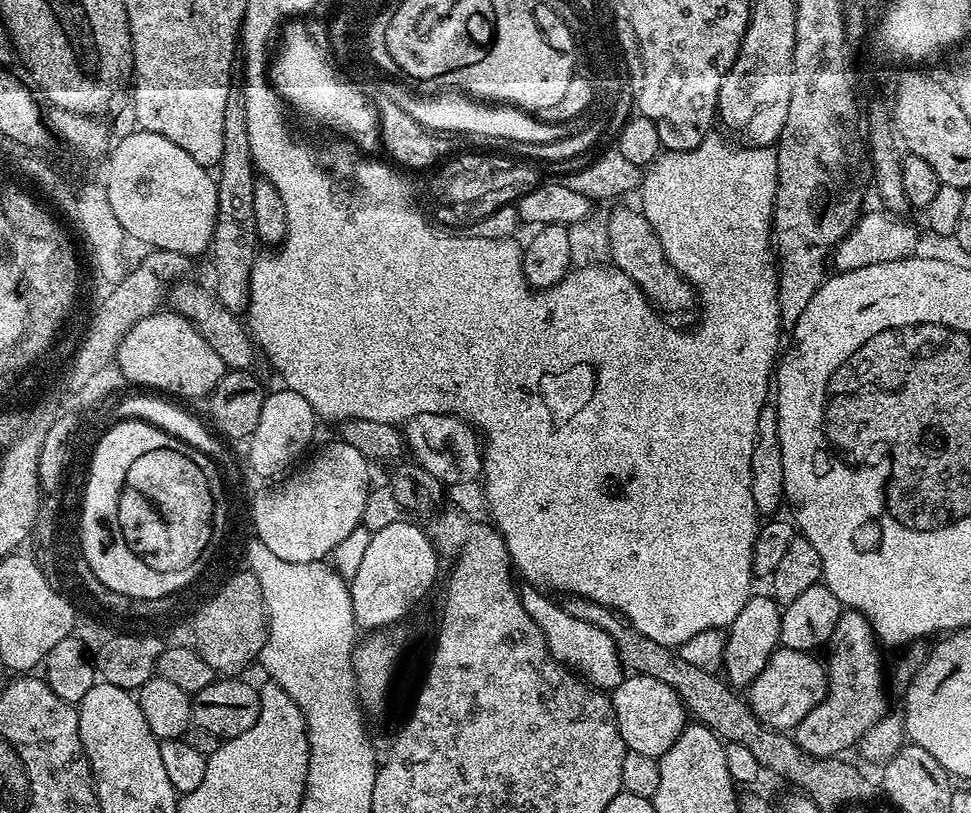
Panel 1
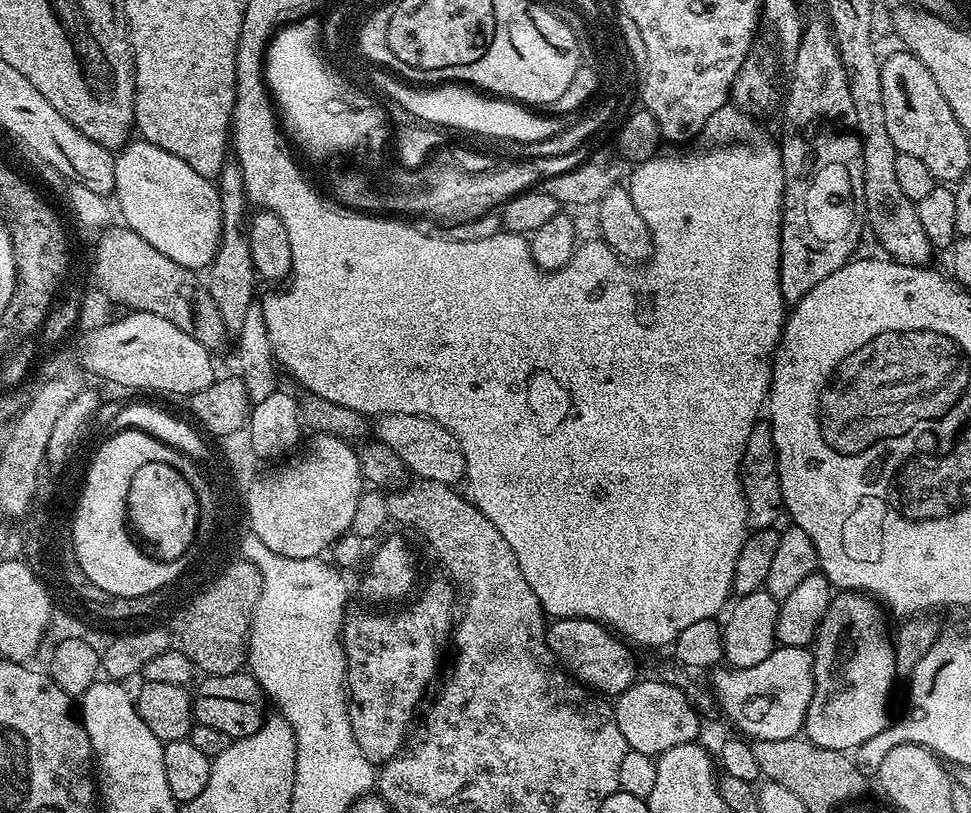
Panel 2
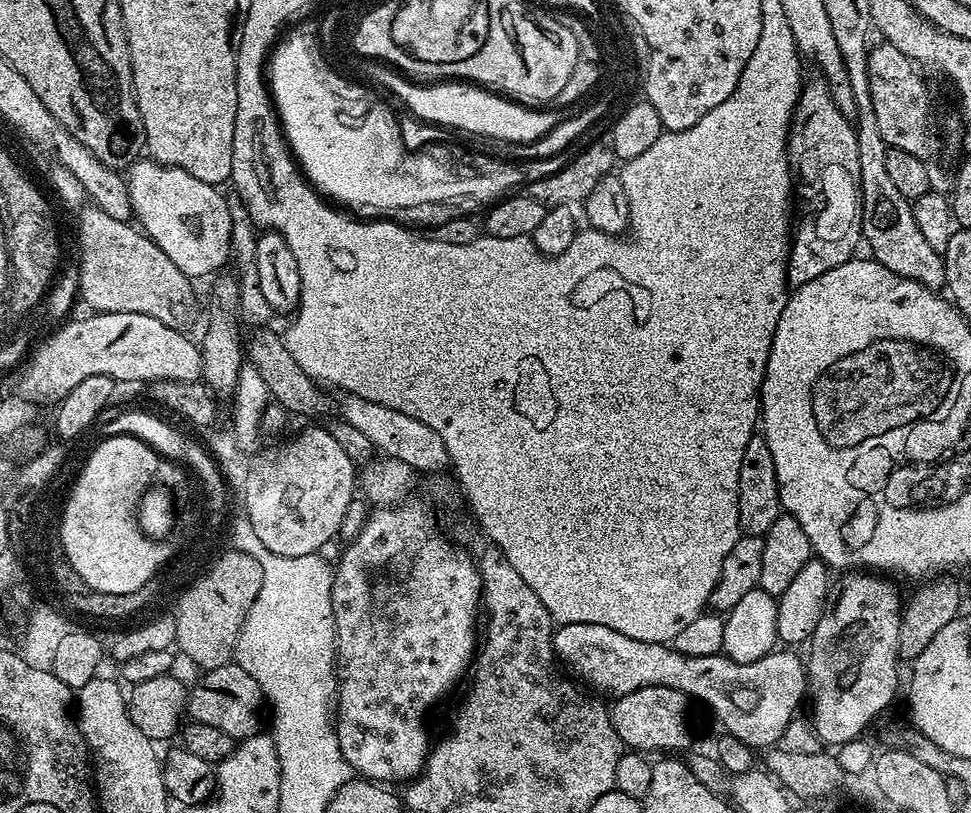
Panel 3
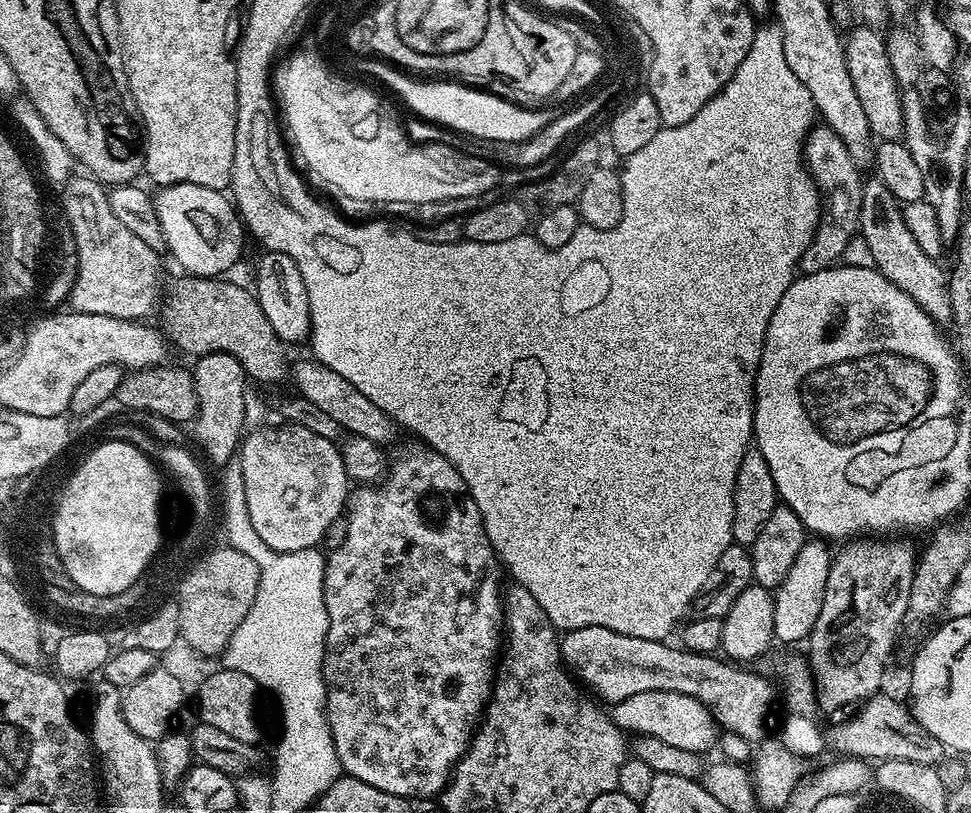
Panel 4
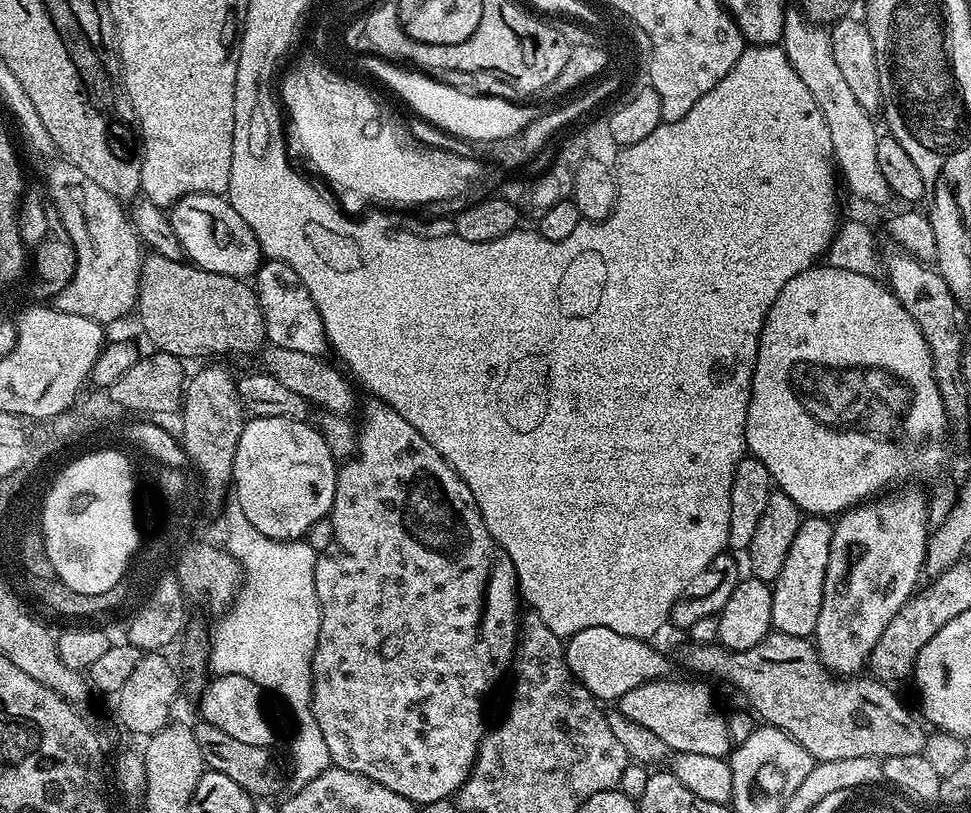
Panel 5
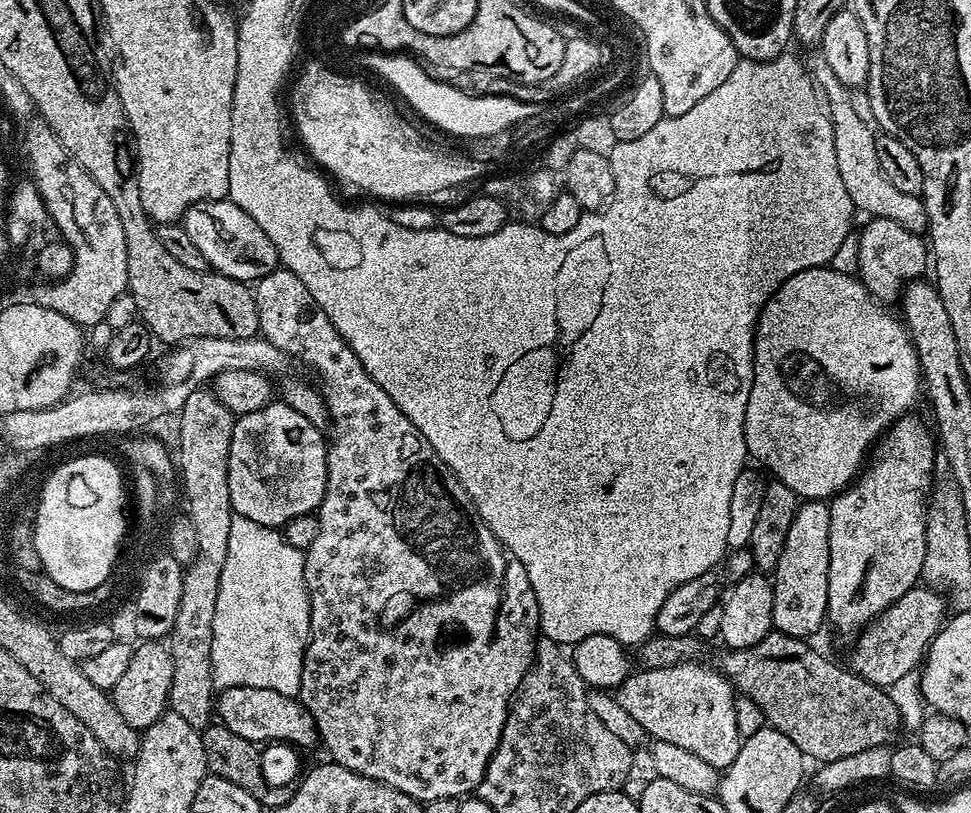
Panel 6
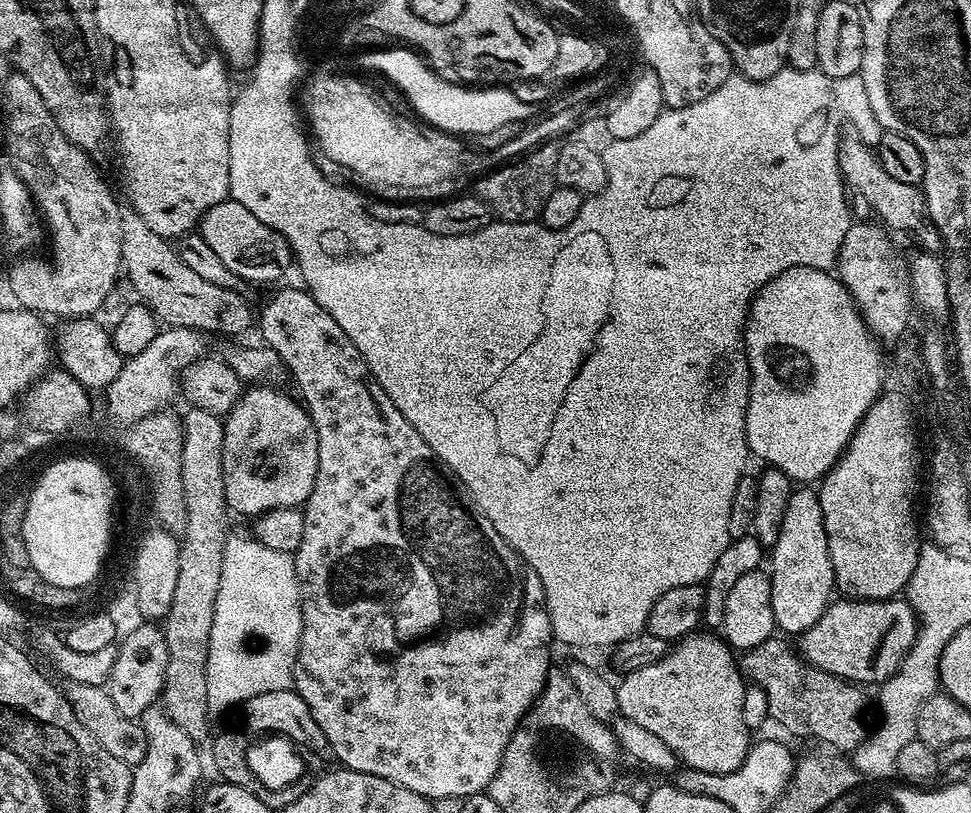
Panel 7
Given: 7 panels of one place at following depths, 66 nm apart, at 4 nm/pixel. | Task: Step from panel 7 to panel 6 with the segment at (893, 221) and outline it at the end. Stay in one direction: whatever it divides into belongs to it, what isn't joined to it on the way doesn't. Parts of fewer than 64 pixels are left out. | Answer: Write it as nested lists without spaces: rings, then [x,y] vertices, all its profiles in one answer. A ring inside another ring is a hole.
[[[816,58],[810,64],[810,75],[826,101],[828,119],[832,121],[834,130],[834,158],[838,158],[838,174],[842,174],[842,183],[846,185],[846,194],[850,194],[850,202],[861,213],[868,212],[869,217],[890,218],[911,232],[923,233],[928,227],[923,199],[914,194],[902,194],[902,190],[897,190],[886,174],[882,174],[878,154],[874,154],[877,133],[873,125],[867,119],[864,121],[859,110],[852,105],[848,97],[851,96],[849,89],[838,82],[838,78],[834,78],[834,70],[830,70],[822,58]]]

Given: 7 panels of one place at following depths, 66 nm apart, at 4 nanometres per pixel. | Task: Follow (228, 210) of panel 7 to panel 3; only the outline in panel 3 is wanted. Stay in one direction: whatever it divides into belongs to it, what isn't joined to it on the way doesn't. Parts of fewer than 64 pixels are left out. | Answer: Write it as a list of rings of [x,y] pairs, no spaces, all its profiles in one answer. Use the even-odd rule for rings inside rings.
[[[141,158],[127,171],[126,179],[131,198],[132,211],[145,235],[158,245],[178,270],[191,280],[219,273],[232,254],[231,220],[225,195],[213,184],[188,174],[181,168],[166,168],[151,158]]]

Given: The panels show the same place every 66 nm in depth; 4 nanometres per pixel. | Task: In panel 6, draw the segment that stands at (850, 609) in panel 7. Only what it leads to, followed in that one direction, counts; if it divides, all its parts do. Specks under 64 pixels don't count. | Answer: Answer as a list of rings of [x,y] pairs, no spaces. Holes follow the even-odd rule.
[[[926,586],[911,588],[855,637],[850,667],[874,686],[891,689],[898,678],[921,667],[932,639],[945,623],[944,598]]]

